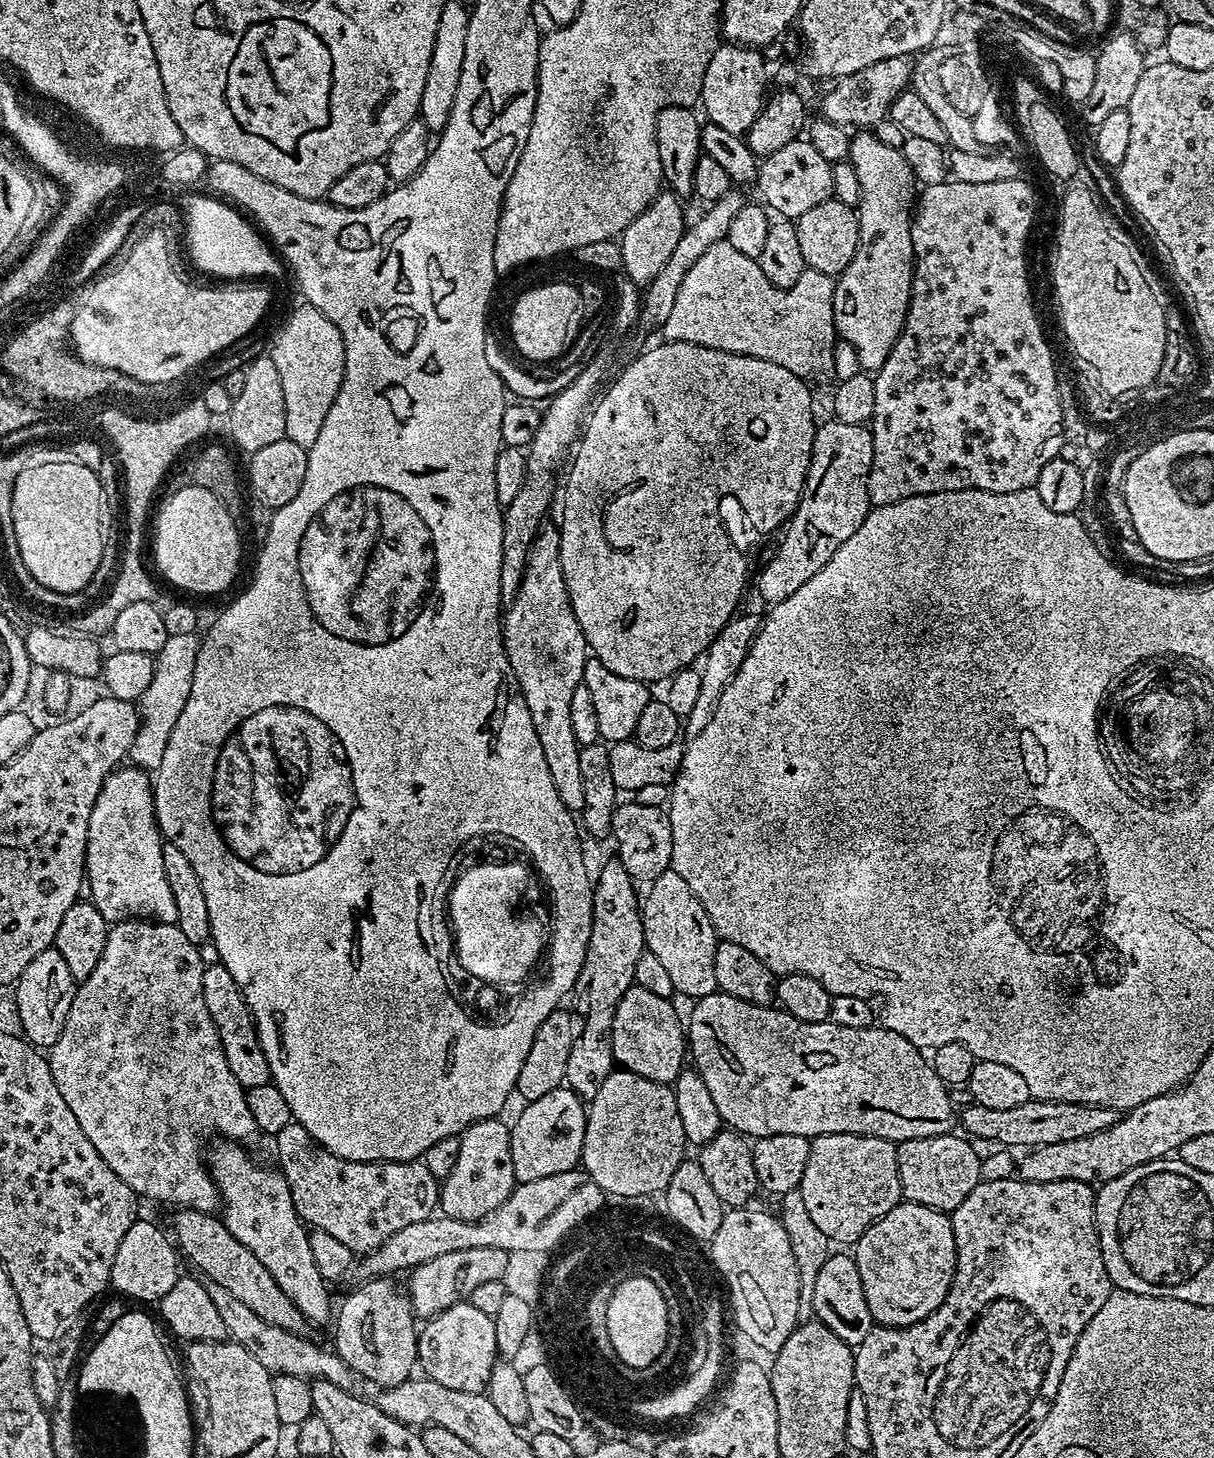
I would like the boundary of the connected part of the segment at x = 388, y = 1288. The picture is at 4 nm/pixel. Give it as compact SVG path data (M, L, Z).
M368 1278L357 1292L339 1301L334 1316L336 1345L334 1351L348 1363L357 1377L393 1388L406 1382L417 1367L416 1341L418 1320L412 1311L409 1293L392 1278Z

